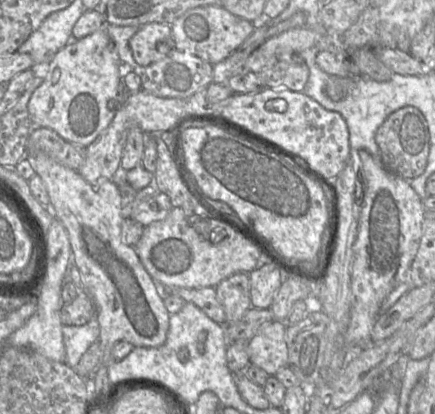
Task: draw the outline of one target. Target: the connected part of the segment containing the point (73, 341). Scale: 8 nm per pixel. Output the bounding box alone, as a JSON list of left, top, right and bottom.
[62,317,100,368]

